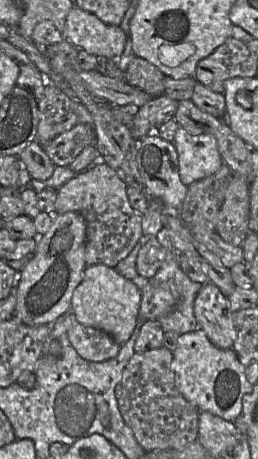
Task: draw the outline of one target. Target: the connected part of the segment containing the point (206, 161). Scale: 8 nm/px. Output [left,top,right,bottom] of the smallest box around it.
[173,127,224,186]

